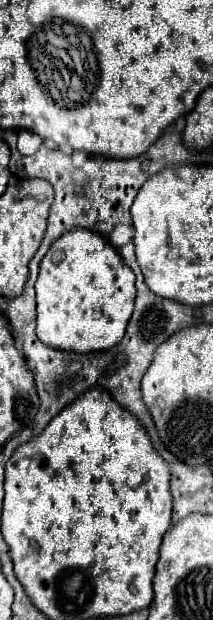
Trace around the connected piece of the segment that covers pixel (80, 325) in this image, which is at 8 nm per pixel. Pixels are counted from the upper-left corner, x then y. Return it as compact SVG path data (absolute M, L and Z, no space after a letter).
M76 227L52 243L40 263L36 335L44 345L60 351L106 351L124 337L134 297L134 273L120 253L100 233Z

